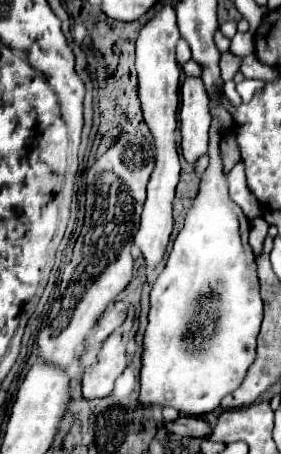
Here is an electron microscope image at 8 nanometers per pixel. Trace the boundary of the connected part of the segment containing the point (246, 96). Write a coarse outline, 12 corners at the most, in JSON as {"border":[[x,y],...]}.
{"border":[[249,80],[237,84],[243,102],[249,102],[257,90],[263,88],[261,80]]}

